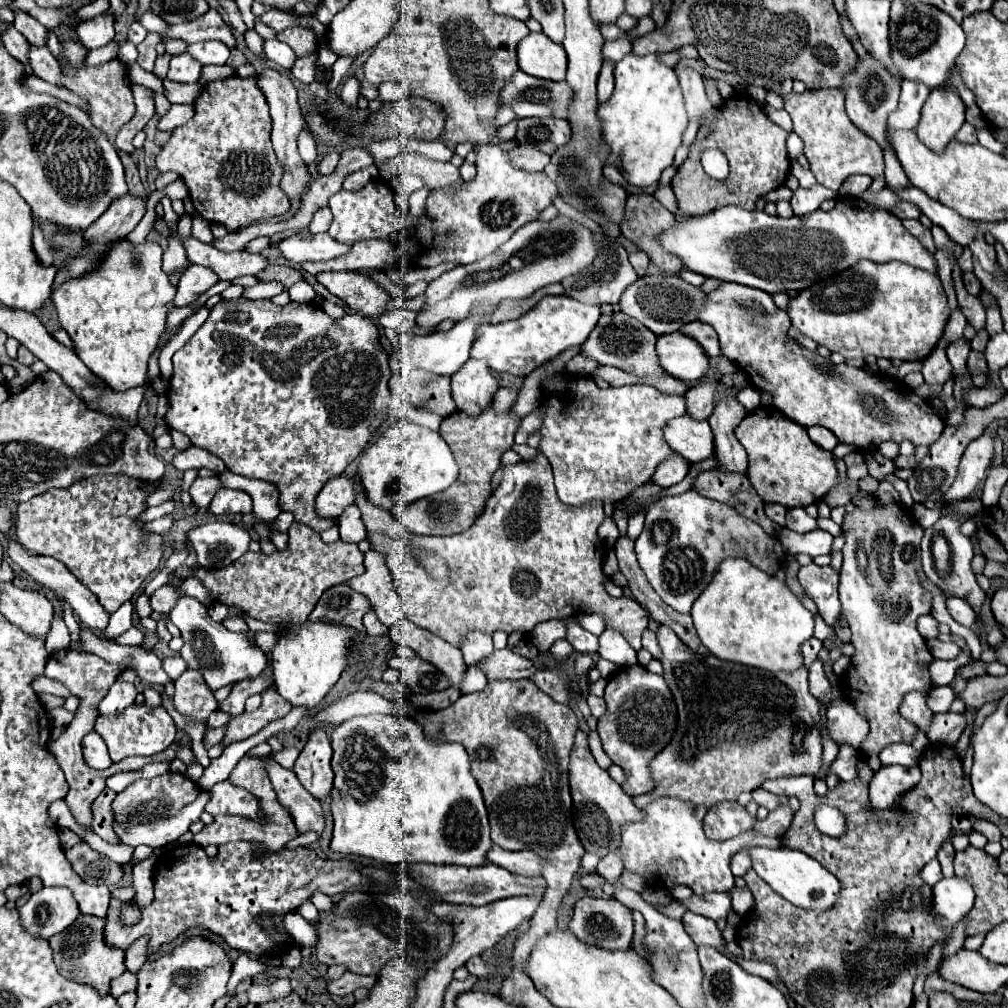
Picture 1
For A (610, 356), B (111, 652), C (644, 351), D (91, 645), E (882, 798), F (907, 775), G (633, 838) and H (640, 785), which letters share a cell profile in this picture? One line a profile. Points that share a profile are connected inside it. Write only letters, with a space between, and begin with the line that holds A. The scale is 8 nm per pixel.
A C
B D
E F
G
H

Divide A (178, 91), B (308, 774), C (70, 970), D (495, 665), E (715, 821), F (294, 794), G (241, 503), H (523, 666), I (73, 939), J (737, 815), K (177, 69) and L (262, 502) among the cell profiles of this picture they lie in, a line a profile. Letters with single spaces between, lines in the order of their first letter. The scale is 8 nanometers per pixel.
A
B
C I
D H
E J
F
G
K
L

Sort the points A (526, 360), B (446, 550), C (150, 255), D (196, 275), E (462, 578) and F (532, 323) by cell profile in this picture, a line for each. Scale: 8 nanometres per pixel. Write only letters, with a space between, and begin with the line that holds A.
A F
B E
C
D

